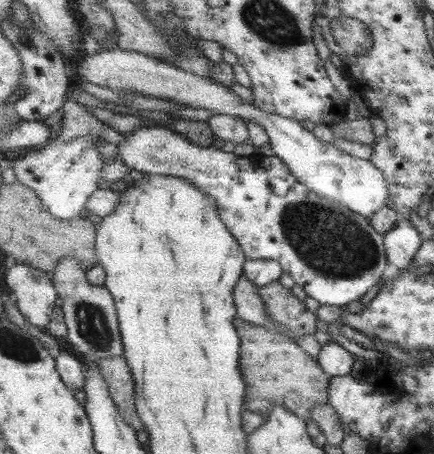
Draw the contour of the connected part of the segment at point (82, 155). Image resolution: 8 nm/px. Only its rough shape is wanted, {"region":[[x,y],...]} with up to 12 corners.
{"region":[[84,136],[10,163],[53,216],[72,221],[107,163]]}

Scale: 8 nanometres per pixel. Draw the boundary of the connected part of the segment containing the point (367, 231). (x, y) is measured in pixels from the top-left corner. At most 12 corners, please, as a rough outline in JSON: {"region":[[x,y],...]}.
{"region":[[124,133],[117,159],[196,184],[248,260],[320,304],[382,281],[384,234],[275,155]]}

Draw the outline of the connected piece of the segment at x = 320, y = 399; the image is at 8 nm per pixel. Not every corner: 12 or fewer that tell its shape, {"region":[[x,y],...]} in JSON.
{"region":[[239,316],[245,409],[307,422],[332,377],[291,337]]}

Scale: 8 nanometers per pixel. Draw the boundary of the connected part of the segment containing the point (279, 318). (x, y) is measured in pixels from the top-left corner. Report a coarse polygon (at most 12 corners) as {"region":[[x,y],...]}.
{"region":[[278,280],[260,287],[273,324],[294,335],[317,330],[307,310]]}

